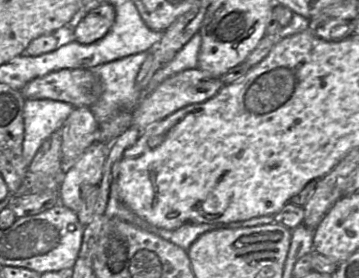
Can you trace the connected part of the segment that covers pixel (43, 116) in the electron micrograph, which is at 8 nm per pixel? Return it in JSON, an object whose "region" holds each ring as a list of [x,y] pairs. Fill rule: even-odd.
{"region":[[[28,99],[24,102],[23,158],[29,167],[43,142],[55,131],[61,130],[74,106],[50,99]]]}

